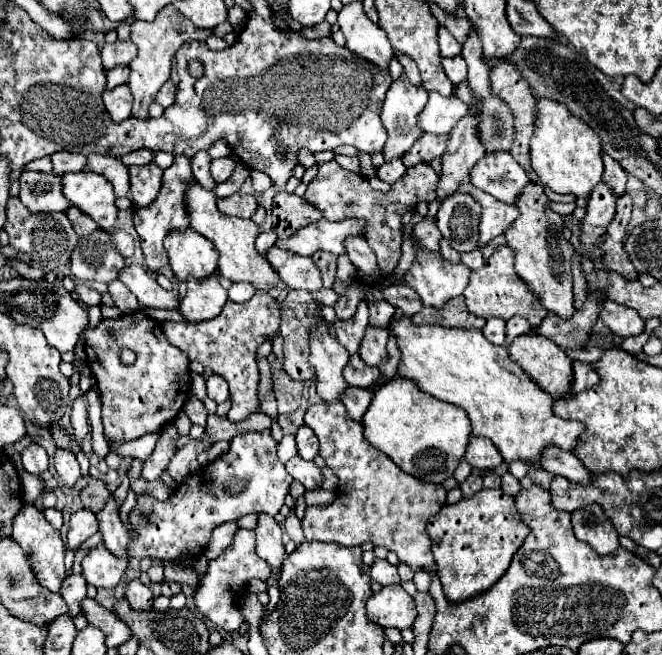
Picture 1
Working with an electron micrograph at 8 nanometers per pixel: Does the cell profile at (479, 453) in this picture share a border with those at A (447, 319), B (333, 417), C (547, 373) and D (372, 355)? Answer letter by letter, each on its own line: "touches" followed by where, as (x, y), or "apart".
A: apart
B: apart
C: apart
D: apart

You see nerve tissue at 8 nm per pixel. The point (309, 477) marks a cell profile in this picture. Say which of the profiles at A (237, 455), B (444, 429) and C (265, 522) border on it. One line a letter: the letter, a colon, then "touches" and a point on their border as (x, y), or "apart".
A: touches (288, 472)
B: apart
C: apart

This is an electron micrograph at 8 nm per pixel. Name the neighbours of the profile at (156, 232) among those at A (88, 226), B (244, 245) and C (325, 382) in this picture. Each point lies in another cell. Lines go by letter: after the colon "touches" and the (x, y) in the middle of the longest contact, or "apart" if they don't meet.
A: apart
B: touches (186, 202)
C: apart

